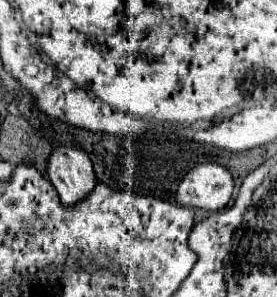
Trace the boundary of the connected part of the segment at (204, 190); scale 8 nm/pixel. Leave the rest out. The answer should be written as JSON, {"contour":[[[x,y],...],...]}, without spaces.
{"contour":[[[198,164],[176,190],[176,204],[184,208],[218,212],[232,198],[232,174],[220,164]]]}

